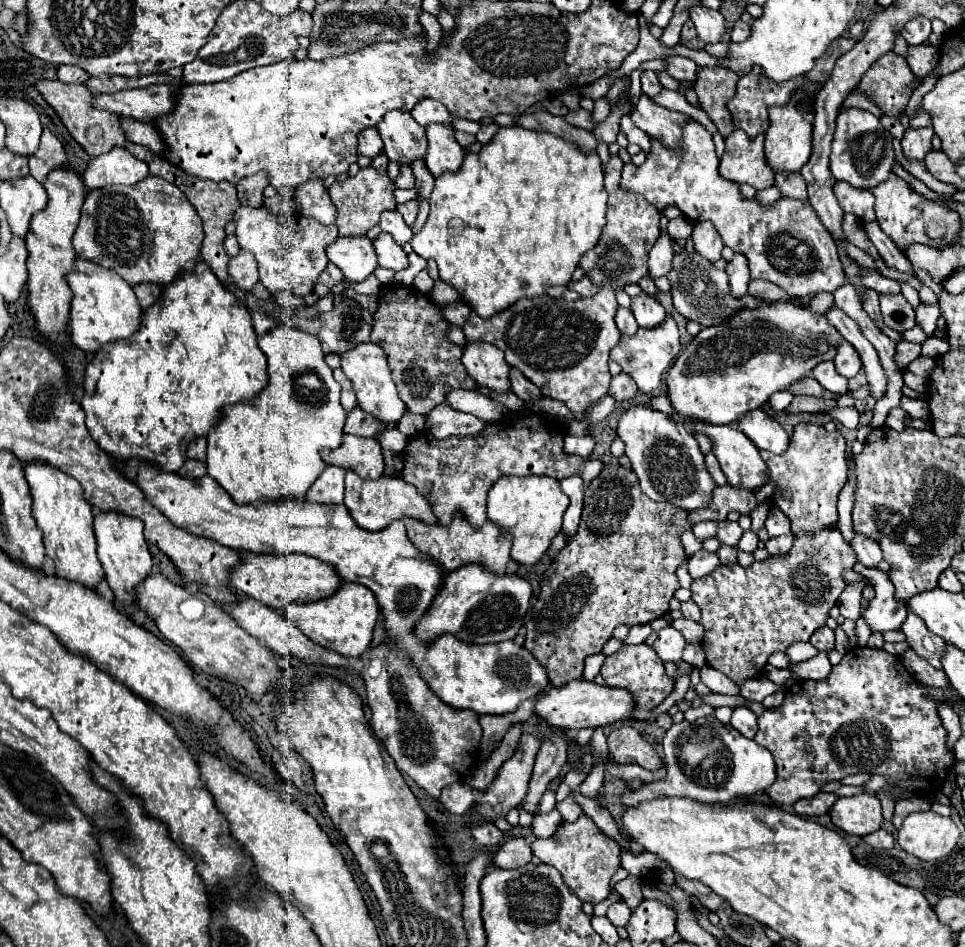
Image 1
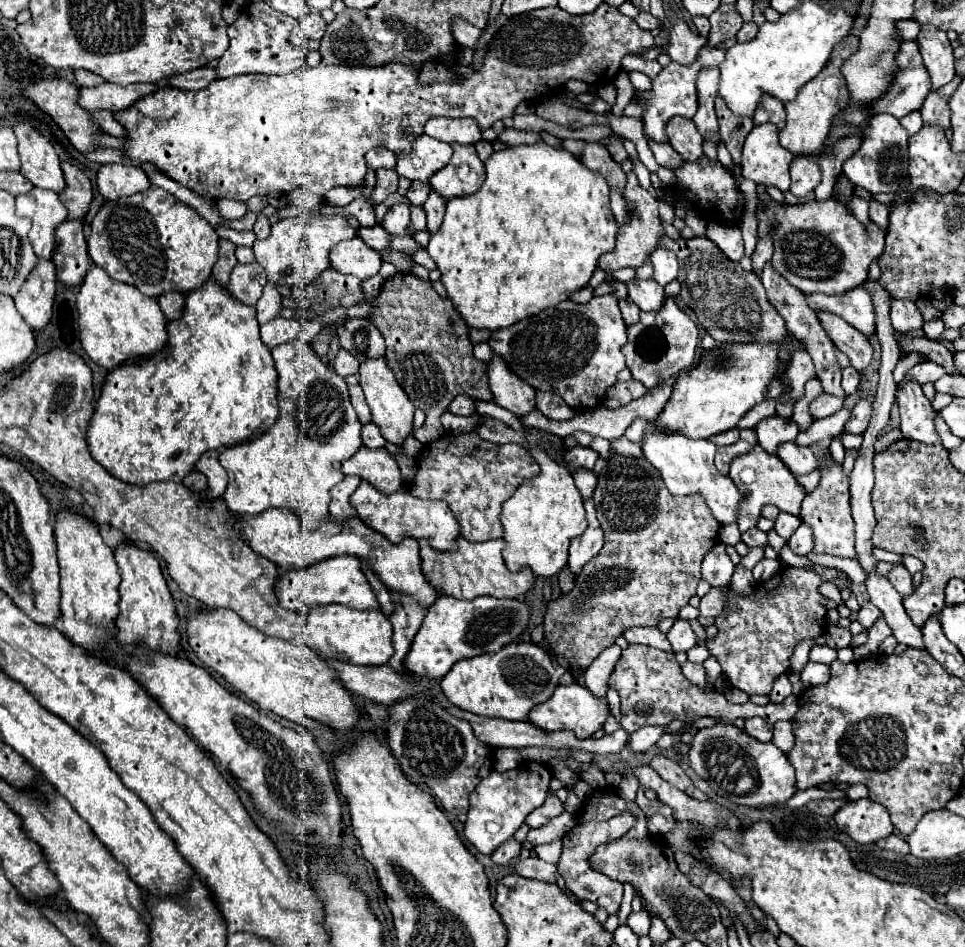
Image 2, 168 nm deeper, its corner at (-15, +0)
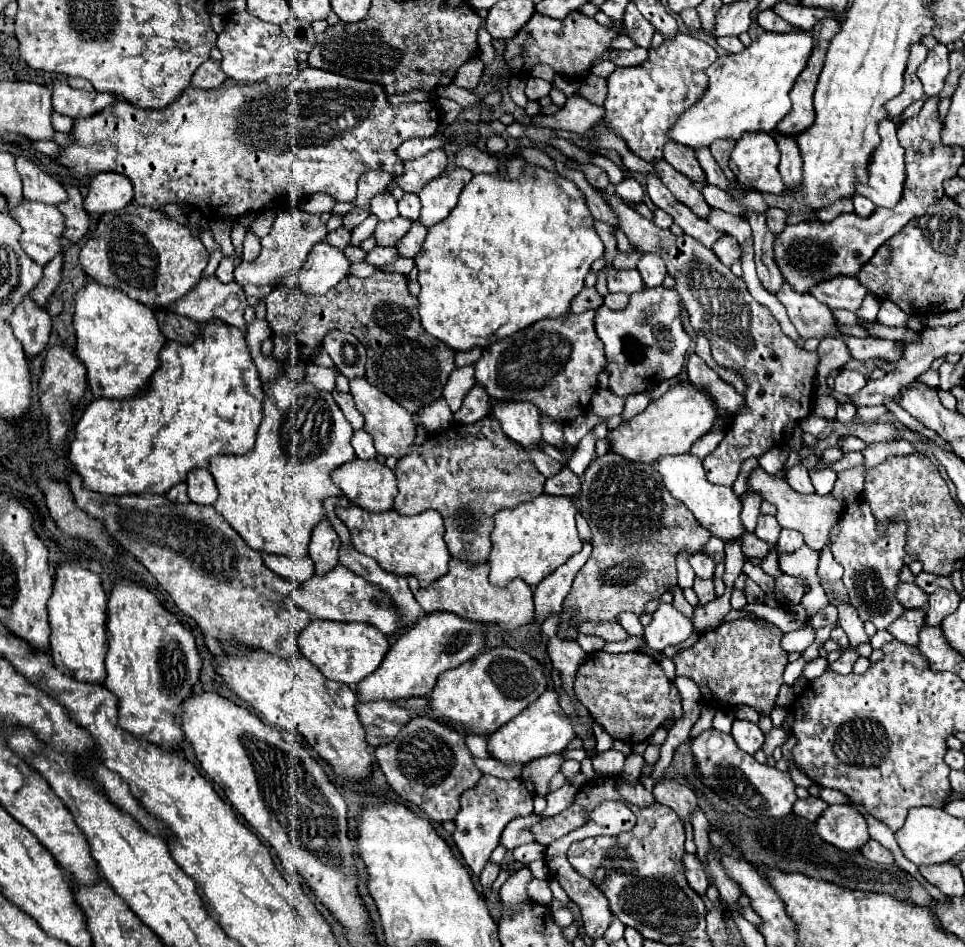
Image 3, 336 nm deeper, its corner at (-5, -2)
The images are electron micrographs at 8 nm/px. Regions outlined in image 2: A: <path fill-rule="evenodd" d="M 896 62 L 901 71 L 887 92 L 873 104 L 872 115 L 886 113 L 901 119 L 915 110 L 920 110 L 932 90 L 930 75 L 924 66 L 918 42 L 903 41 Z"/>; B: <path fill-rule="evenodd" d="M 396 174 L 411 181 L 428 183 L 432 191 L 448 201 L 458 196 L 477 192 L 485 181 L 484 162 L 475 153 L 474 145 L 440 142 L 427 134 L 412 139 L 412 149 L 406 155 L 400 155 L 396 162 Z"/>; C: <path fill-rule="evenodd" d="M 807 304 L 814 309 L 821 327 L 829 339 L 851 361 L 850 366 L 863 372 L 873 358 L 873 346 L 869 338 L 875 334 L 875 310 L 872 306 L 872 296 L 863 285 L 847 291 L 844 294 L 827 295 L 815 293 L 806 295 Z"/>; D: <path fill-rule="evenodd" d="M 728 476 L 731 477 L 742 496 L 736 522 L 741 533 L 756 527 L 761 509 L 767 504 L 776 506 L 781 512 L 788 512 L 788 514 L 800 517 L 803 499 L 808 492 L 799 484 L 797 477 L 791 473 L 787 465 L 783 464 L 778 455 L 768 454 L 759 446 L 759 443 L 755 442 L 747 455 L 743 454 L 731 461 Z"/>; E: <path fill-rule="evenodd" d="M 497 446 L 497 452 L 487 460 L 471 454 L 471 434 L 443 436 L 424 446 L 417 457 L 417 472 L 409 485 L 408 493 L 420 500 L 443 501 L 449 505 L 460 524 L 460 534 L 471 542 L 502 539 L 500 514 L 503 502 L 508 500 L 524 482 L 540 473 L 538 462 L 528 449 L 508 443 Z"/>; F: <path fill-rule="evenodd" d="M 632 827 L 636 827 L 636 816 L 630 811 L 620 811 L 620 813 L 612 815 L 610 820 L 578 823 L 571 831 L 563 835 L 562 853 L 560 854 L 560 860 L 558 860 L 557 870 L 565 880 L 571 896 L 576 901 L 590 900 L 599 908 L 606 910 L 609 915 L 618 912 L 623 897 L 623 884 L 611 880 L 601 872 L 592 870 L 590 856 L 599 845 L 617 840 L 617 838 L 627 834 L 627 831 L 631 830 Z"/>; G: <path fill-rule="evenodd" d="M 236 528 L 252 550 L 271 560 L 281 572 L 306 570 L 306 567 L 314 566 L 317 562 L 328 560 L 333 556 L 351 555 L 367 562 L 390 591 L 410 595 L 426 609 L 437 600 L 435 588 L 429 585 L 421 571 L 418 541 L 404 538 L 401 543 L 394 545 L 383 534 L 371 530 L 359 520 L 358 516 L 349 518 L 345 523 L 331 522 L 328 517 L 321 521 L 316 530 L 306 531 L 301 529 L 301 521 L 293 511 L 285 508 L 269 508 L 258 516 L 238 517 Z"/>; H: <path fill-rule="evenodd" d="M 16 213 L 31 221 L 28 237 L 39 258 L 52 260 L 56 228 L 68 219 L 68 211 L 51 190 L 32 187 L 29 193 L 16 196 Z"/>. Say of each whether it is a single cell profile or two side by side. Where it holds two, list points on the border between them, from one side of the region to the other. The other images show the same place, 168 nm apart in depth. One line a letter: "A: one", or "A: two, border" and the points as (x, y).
A: one
B: two, border (452, 145), (450, 159), (428, 182)
C: two, border (814, 309), (824, 309), (836, 313), (868, 338)
D: one
E: one
F: one
G: one
H: one

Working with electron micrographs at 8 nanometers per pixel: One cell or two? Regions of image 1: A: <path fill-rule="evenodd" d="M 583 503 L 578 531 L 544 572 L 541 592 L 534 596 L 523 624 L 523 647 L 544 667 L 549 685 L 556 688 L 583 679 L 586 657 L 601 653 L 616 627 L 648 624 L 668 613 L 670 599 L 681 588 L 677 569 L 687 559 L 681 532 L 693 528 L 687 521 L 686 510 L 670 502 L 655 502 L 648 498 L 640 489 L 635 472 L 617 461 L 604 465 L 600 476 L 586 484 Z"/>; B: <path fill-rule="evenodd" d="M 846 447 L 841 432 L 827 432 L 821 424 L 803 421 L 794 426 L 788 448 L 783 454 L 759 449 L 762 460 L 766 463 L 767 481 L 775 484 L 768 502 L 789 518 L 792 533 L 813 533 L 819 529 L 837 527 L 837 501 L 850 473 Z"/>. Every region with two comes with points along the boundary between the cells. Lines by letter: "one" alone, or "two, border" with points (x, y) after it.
A: one
B: one

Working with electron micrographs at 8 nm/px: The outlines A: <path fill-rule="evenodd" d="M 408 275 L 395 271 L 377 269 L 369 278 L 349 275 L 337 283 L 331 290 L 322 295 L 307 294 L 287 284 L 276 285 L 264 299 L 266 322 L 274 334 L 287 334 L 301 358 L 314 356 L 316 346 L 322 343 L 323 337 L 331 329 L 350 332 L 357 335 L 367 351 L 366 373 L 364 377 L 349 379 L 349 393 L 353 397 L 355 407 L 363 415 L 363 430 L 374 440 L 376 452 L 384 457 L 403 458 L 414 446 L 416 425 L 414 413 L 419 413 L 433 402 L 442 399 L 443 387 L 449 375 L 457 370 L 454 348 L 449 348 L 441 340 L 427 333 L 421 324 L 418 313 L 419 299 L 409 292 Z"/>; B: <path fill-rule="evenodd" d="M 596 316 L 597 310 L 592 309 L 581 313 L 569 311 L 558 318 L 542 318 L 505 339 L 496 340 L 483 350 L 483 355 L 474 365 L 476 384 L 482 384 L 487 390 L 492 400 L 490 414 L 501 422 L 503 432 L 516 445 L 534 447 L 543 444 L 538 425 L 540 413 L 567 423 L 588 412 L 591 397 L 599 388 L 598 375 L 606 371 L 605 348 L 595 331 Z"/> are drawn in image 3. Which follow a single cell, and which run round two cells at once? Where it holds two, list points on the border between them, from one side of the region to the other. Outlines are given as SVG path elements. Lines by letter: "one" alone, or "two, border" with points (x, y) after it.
A: two, border (363, 377), (398, 402), (407, 411), (413, 413)
B: two, border (492, 403), (495, 400), (526, 400), (530, 401), (540, 412)

